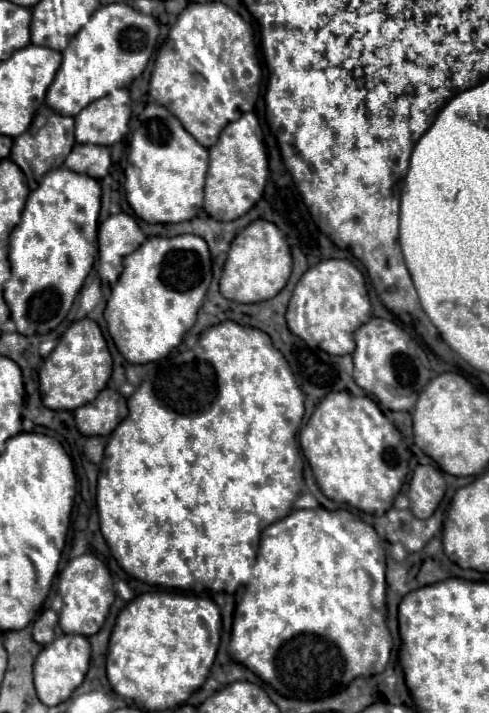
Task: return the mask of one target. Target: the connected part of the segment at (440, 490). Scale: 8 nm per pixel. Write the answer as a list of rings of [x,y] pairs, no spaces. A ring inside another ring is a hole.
[[[417,466],[411,484],[409,484],[409,500],[411,512],[417,518],[429,518],[445,494],[445,480],[437,466]]]

